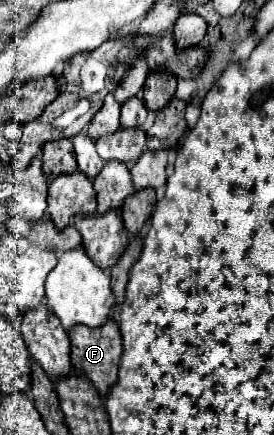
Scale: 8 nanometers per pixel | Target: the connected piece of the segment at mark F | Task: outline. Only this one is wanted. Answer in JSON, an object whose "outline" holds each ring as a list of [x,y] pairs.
{"outline":[[[107,319],[107,323],[103,327],[75,327],[75,331],[69,331],[69,339],[71,339],[71,363],[75,367],[75,371],[81,375],[87,375],[93,385],[97,387],[97,391],[101,393],[101,397],[107,395],[109,387],[115,383],[117,379],[117,367],[119,367],[119,359],[121,359],[121,333],[117,327],[115,319]]]}

